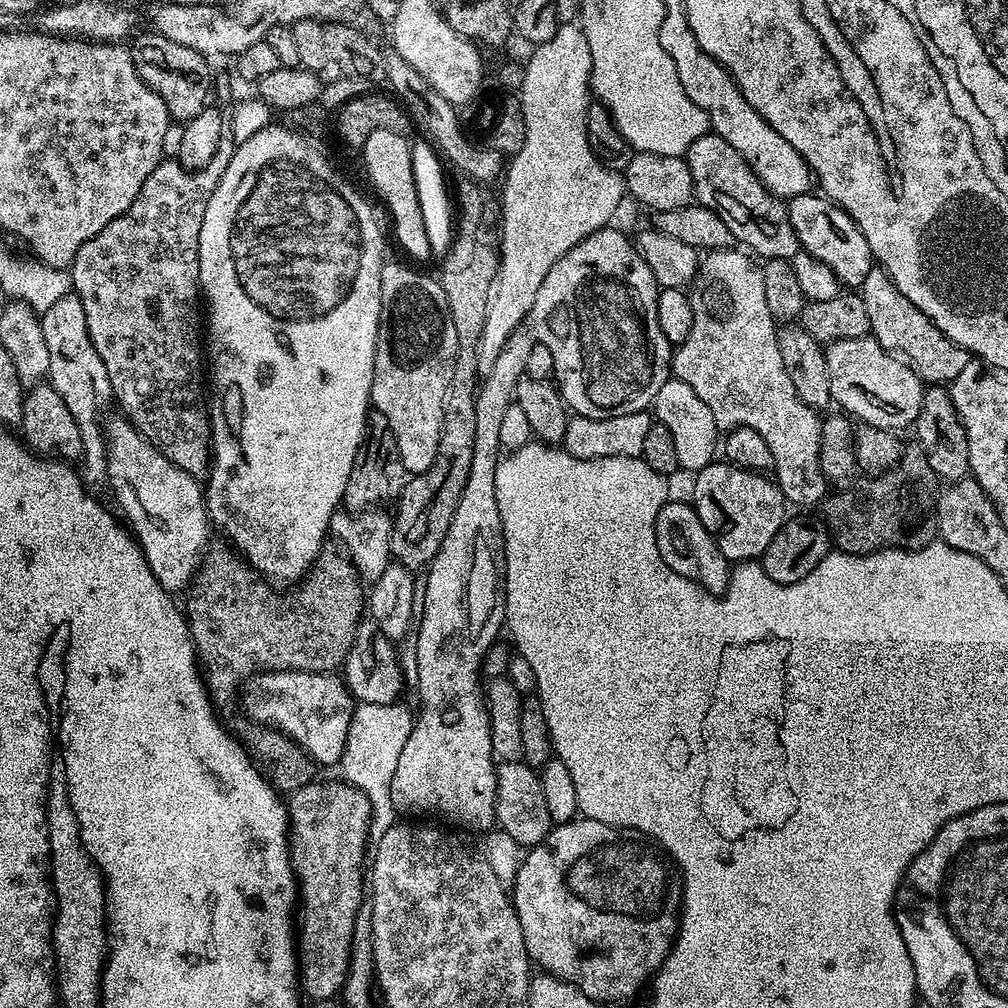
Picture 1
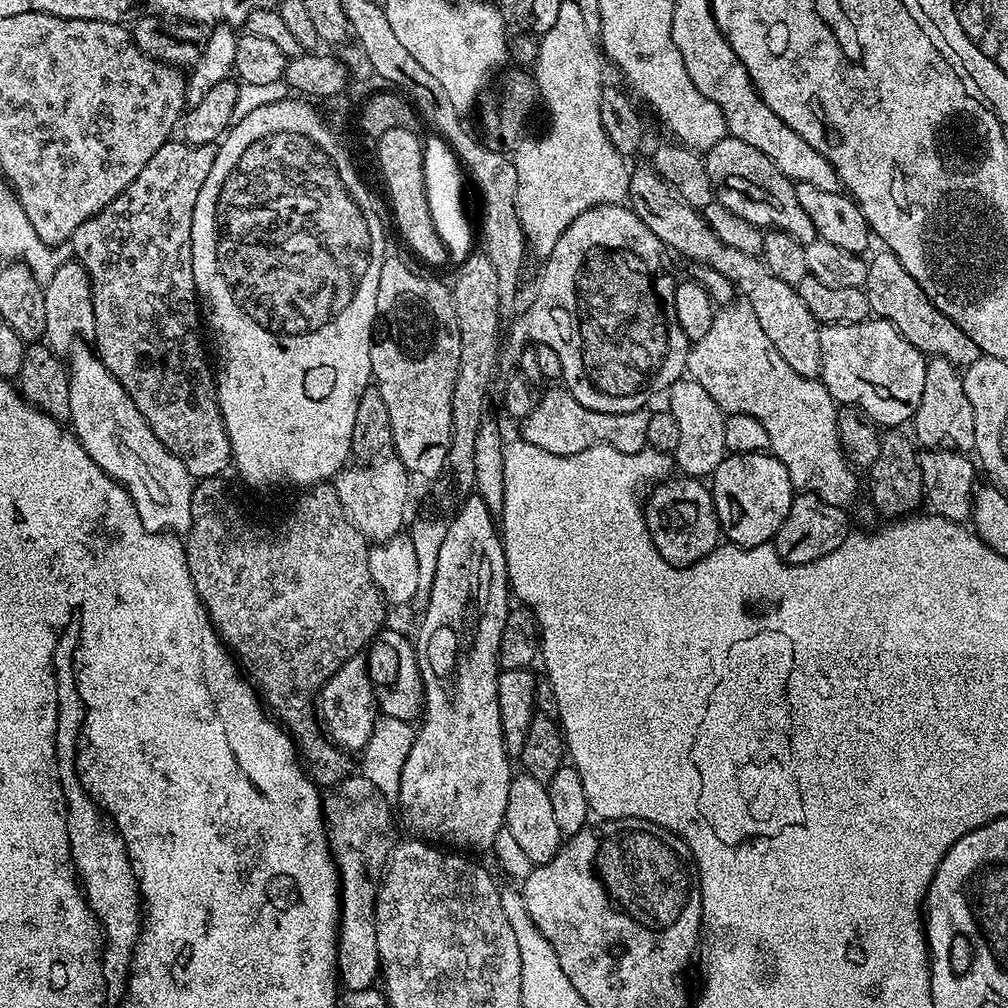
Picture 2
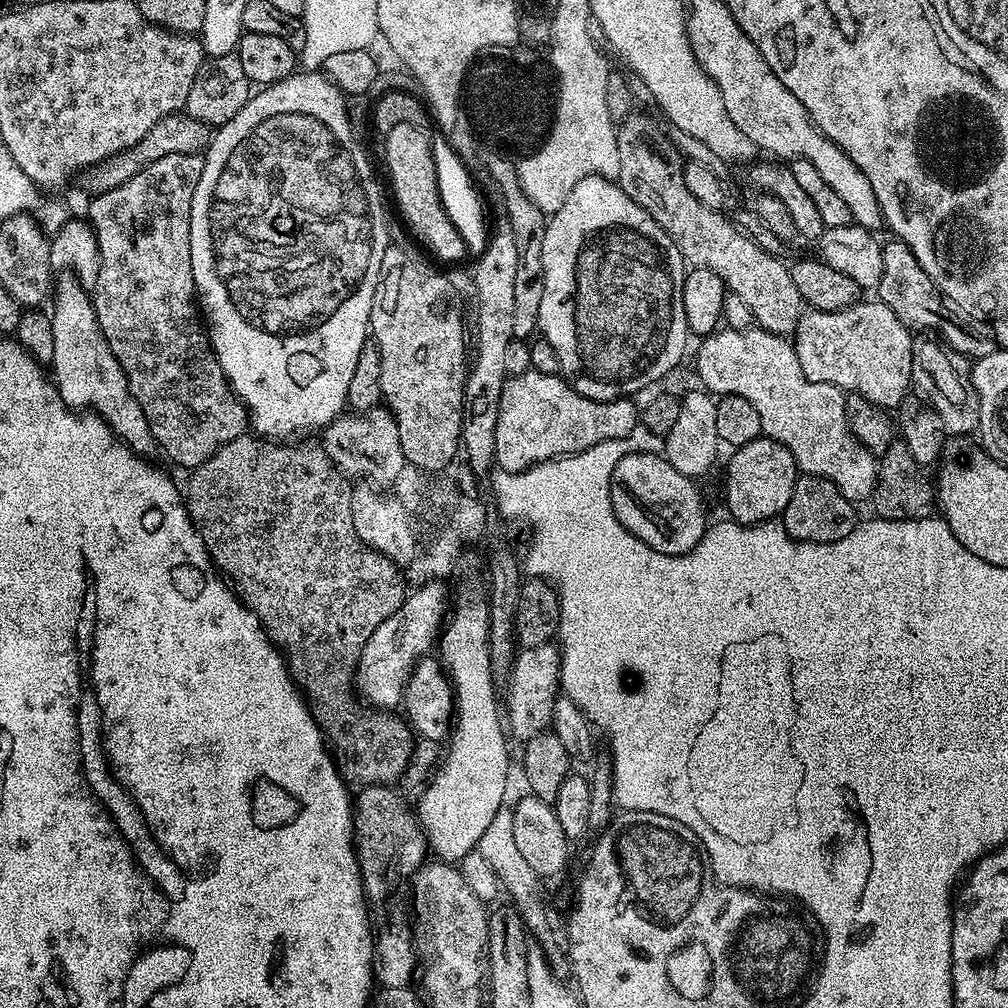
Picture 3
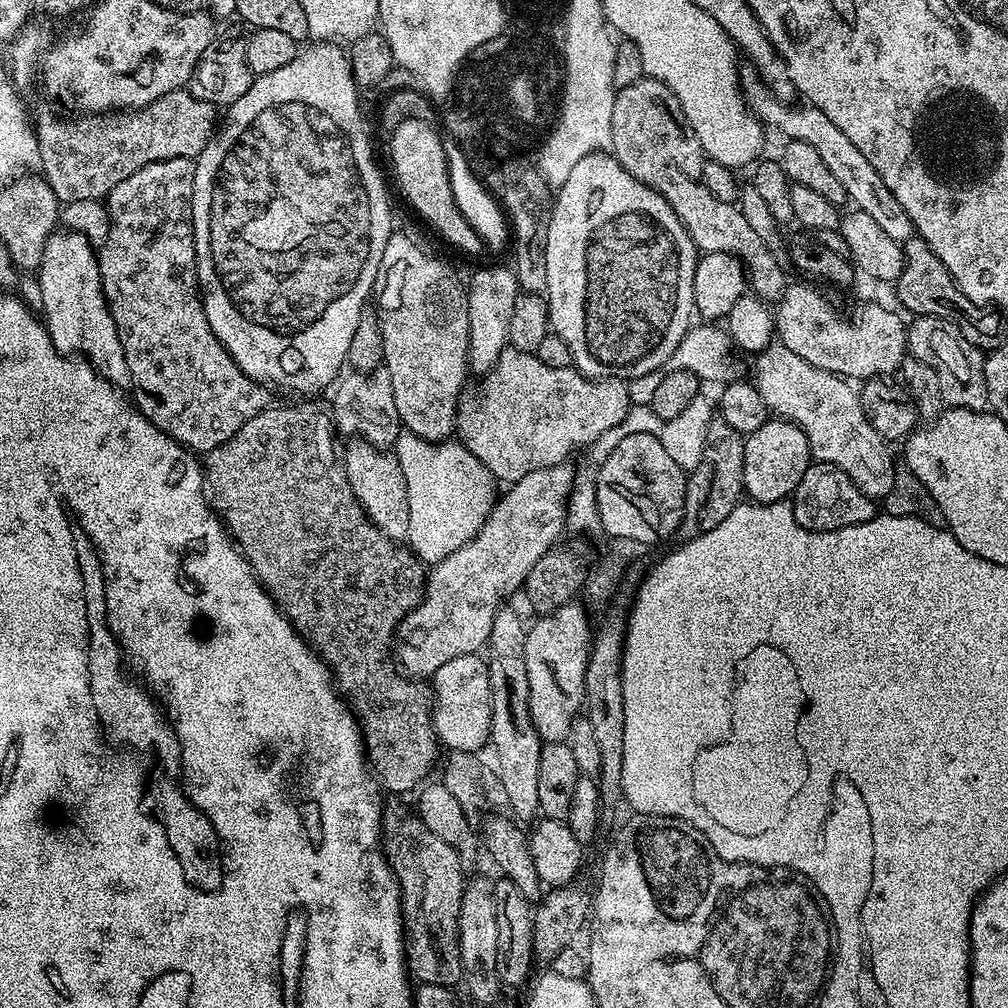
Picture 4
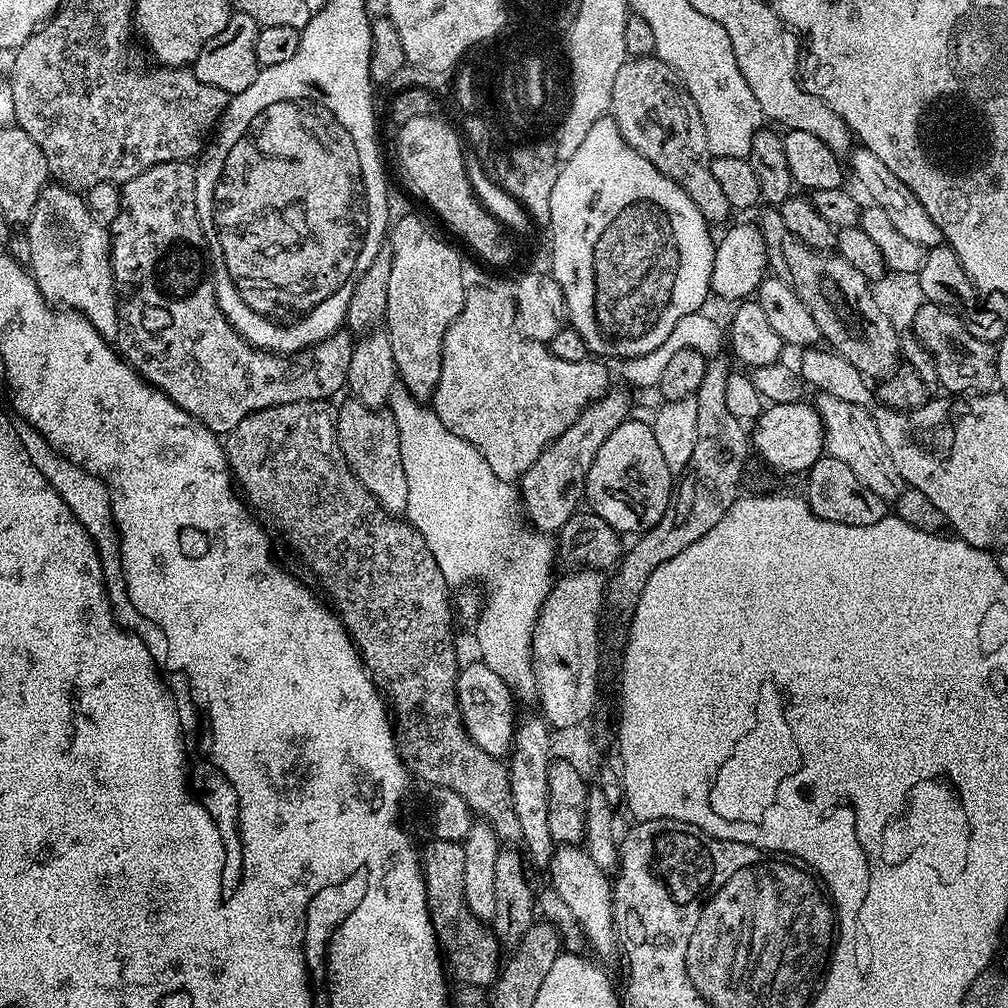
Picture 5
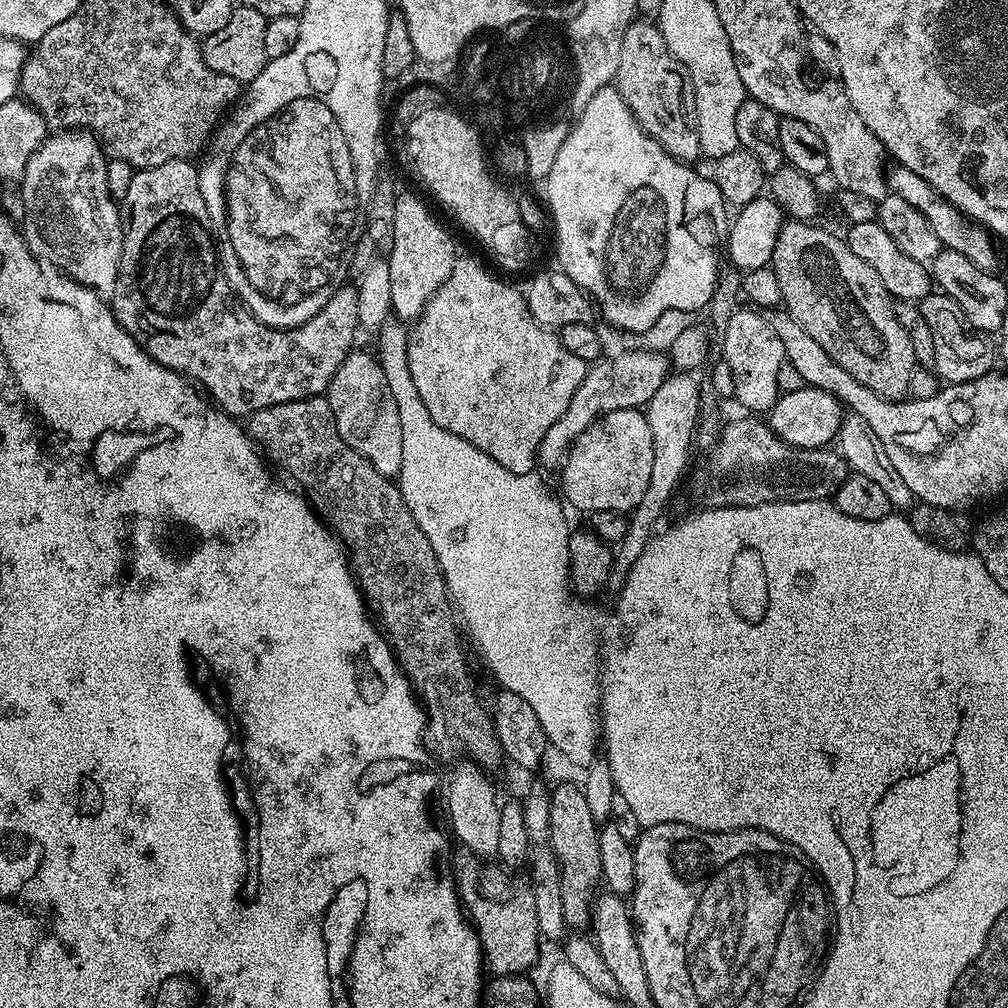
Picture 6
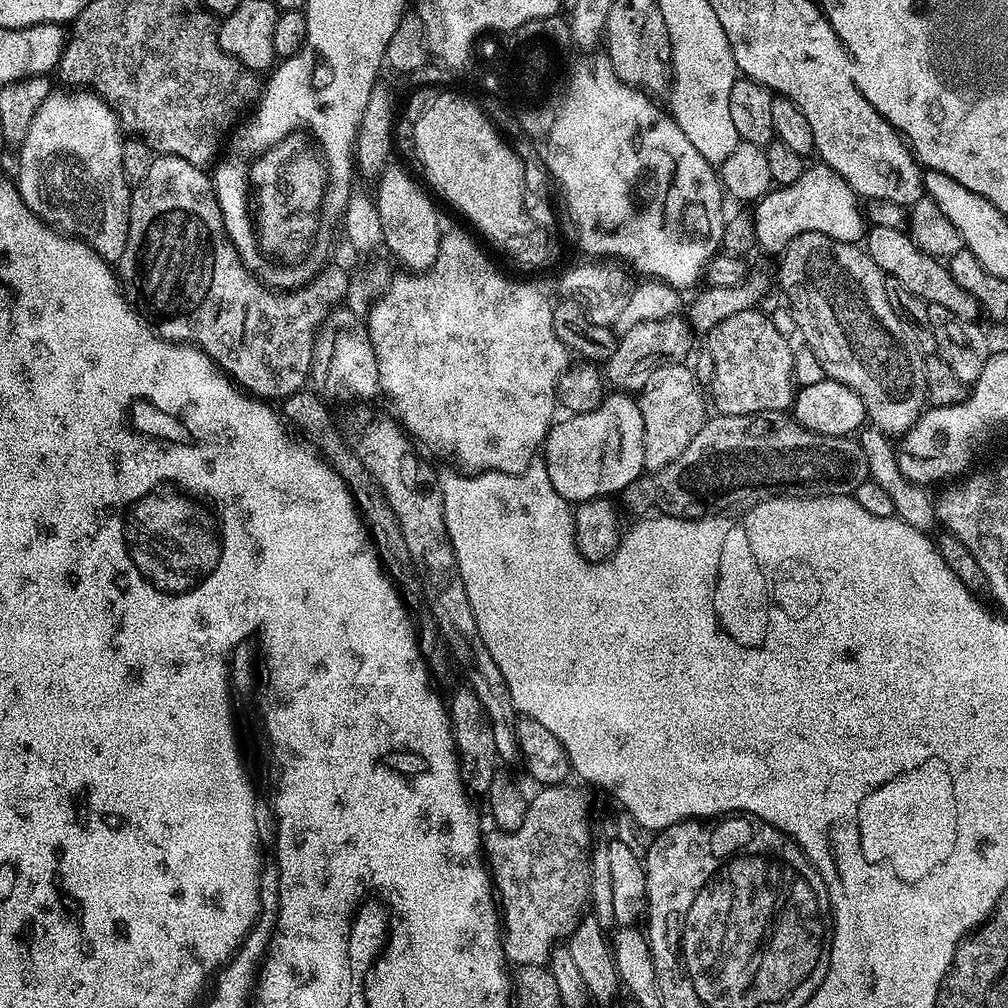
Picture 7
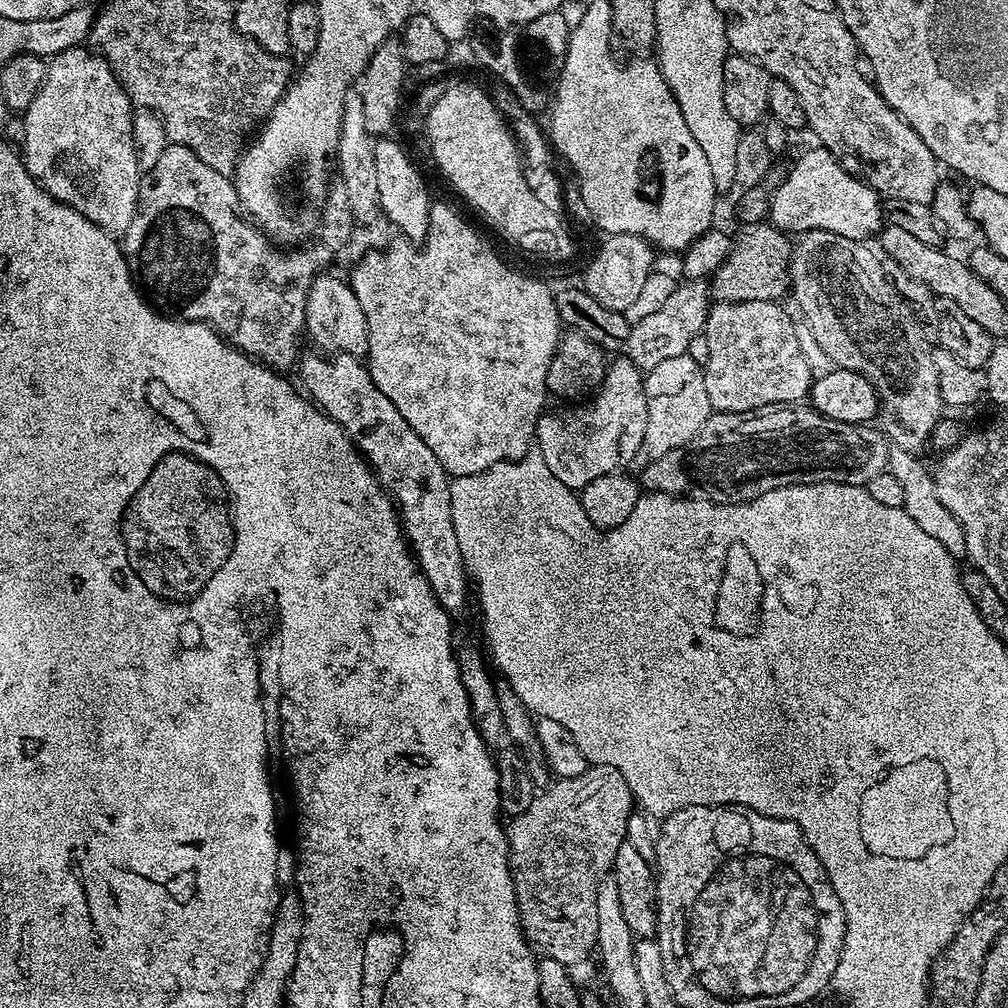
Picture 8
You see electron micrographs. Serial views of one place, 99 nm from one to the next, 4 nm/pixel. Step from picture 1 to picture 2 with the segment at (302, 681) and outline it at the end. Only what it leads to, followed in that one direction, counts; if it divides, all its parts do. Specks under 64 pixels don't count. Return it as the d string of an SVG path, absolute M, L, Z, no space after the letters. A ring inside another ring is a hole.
M363 655L347 660L318 693L318 720L333 745L349 754L363 753L378 719L378 693Z

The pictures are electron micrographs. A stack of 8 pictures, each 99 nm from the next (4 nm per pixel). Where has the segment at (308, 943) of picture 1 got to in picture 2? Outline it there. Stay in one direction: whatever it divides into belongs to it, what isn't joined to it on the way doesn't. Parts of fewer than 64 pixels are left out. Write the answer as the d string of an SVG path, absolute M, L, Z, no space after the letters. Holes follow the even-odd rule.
M353 774L342 783L333 785L322 800L325 825L329 829L329 845L341 884L336 953L338 980L350 991L373 987L382 972L377 946L376 896L388 858L398 842L394 830L394 808L390 803L391 799L362 774Z

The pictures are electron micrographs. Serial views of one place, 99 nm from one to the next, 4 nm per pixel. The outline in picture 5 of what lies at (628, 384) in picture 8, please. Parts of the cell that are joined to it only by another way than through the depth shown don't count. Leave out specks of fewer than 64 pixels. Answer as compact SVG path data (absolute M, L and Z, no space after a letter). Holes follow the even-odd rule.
M629 418L598 446L594 462L586 474L583 499L618 533L648 532L669 515L674 500L674 473L662 458L658 438L654 438L651 423Z

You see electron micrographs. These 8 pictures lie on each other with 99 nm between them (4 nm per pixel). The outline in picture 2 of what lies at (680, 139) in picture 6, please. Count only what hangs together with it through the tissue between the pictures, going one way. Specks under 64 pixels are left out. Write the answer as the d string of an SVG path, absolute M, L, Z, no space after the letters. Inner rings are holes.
M645 166L631 169L626 200L632 211L638 214L638 218L642 218L642 222L646 222L646 226L654 230L656 237L664 243L665 249L672 251L673 248L686 259L692 260L693 265L705 264L718 270L718 274L730 278L737 293L754 310L754 318L758 318L758 326L762 326L766 338L770 338L774 350L782 354L786 366L790 366L794 374L809 378L819 377L821 325L814 318L814 314L810 314L806 302L802 302L793 285L774 278L763 259L742 254L742 250L734 250L734 246L726 246L726 242L722 242L722 238L718 238L718 234L710 230L703 215L684 203L655 168Z

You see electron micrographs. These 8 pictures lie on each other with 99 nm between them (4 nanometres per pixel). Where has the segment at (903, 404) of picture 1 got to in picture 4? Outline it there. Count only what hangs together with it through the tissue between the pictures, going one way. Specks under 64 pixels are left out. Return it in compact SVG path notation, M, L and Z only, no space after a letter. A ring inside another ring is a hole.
M789 283L775 305L775 335L779 343L786 346L786 350L794 350L794 354L810 362L810 366L832 372L835 376L845 377L852 382L863 382L876 377L888 378L899 373L908 347L906 324L905 321L900 321L899 311L874 303L861 303L847 320L846 317L839 316L827 300L811 288L811 283L808 284Z

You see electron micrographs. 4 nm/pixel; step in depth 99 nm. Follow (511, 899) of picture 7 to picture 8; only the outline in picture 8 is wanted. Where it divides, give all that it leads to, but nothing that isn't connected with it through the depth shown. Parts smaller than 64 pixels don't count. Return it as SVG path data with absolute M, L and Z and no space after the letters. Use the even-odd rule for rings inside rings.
M598 764L590 766L585 772L578 774L578 778L557 779L555 782L549 783L547 788L536 795L534 802L530 802L530 810L526 810L526 814L518 814L511 817L510 823L506 828L508 869L512 875L512 885L516 891L520 929L524 931L524 939L532 945L533 949L541 957L549 956L558 962L562 962L565 966L573 966L572 964L580 964L588 955L593 955L596 952L596 939L598 938L598 886L602 882L602 878L610 875L612 863L618 854L618 846L622 846L626 842L627 822L630 821L633 813L634 801L630 786L626 786L626 778L622 778L622 774L618 774L618 770L608 767L608 765Z

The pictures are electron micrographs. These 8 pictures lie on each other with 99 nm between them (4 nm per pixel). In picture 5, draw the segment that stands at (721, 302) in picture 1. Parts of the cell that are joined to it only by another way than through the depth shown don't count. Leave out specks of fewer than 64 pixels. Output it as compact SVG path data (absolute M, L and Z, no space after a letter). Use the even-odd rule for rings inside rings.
M823 394L817 395L814 407L824 419L824 450L838 462L846 462L854 475L862 481L874 494L878 494L886 502L895 502L905 490L904 479L898 474L898 466L890 462L890 454L886 454L886 445L882 442L882 434L878 434L876 420L865 405L854 402L842 402L842 398L834 398Z

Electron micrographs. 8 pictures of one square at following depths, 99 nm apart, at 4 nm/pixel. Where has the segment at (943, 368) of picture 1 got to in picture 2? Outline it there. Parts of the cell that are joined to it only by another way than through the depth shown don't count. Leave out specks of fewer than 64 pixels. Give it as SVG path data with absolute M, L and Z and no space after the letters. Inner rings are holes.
M880 250L873 260L867 261L868 273L863 282L863 290L868 296L869 309L879 319L889 320L895 328L910 342L919 352L923 352L932 358L948 360L951 364L957 366L967 366L979 356L981 350L974 346L974 342L968 335L955 324L949 316L942 314L914 278L906 274L906 266L898 262L898 258L893 252Z

